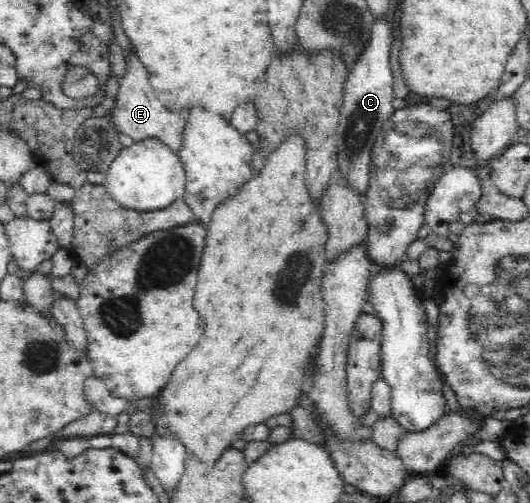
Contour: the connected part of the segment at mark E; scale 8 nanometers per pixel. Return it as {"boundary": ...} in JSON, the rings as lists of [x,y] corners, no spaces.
{"boundary":[[[138,57],[129,59],[127,75],[121,81],[121,91],[119,91],[119,97],[117,97],[117,107],[114,107],[108,114],[119,132],[123,135],[129,135],[134,143],[139,143],[145,139],[159,139],[166,143],[171,151],[178,154],[182,146],[189,114],[189,110],[175,110],[165,107],[158,96],[155,95],[154,88],[151,87],[149,74],[141,60]]]}

